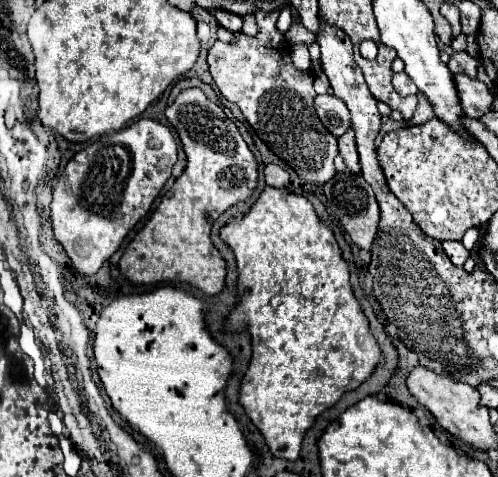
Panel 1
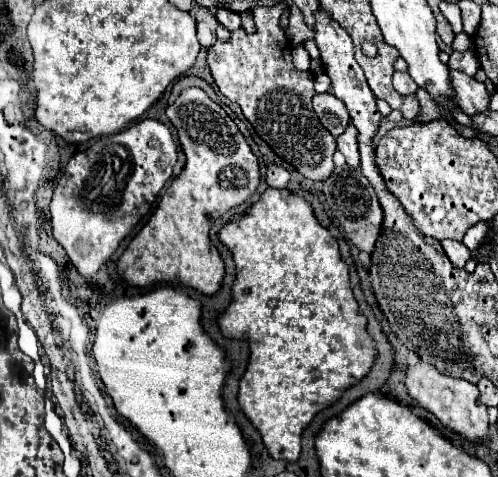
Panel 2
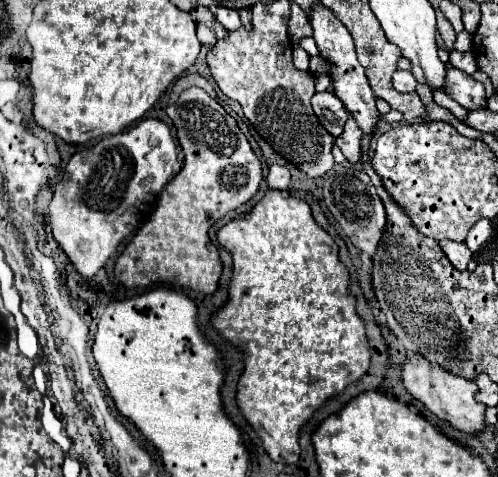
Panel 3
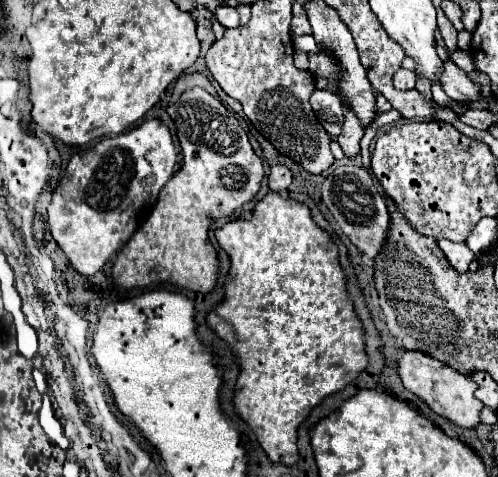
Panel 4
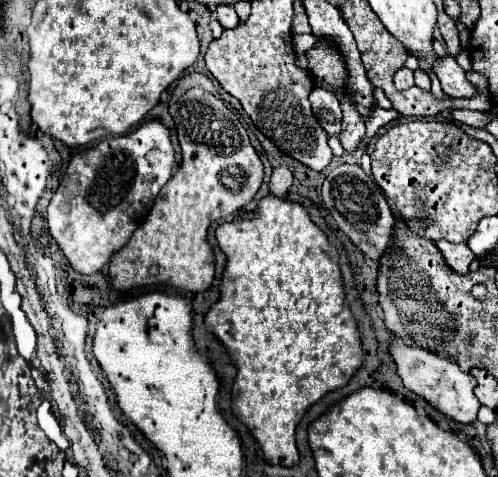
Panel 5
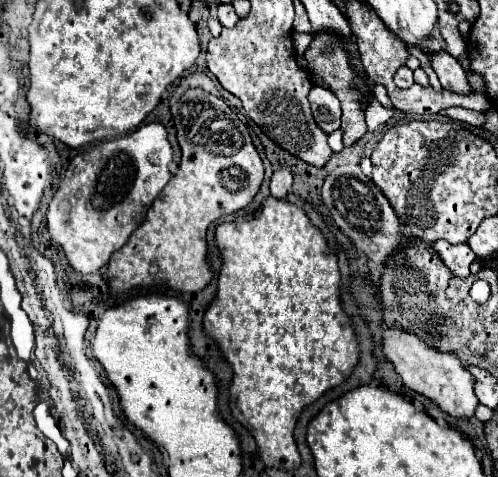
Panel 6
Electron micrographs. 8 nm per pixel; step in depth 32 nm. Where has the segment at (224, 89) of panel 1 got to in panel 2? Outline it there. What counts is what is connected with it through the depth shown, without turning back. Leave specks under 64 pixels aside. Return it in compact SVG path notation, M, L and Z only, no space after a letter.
M286 2L272 8L254 8L258 32L246 34L240 28L232 32L228 42L216 42L208 48L208 66L218 90L242 108L242 114L254 126L256 134L282 160L308 180L326 180L334 172L332 156L336 152L336 138L328 134L312 108L312 96L316 94L312 72L300 72L292 64L292 46L278 26L286 8Z

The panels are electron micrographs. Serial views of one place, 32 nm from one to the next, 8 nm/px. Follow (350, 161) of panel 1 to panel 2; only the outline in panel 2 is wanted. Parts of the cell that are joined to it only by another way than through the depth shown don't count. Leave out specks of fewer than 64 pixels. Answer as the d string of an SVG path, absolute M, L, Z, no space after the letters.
M350 124L348 130L336 138L338 142L338 150L344 154L346 164L350 168L358 168L360 166L360 156L358 156L358 132L356 128Z

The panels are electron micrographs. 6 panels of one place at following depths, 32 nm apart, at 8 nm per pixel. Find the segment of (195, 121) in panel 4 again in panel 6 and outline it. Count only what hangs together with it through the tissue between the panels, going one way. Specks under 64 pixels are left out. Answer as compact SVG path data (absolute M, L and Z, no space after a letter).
M190 88L170 106L182 160L178 172L154 200L142 226L124 248L110 256L108 284L112 292L136 286L168 286L176 292L200 292L212 280L208 266L208 226L240 208L246 208L264 178L264 164L256 152L248 128L222 98Z

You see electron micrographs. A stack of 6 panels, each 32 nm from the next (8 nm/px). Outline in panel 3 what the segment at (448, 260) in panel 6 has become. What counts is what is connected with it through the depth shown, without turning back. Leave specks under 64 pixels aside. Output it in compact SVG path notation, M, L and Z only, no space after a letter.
M440 240L440 246L456 270L466 270L468 262L472 260L472 252L468 250L466 244L454 240Z

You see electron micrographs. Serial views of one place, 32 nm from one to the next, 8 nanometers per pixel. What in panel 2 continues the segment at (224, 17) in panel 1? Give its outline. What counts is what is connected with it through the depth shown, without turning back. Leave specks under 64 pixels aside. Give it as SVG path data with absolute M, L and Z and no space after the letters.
M218 8L218 10L216 10L216 20L218 20L226 30L230 30L230 32L234 32L234 30L242 28L240 16L238 16L236 12L226 10L226 8Z

